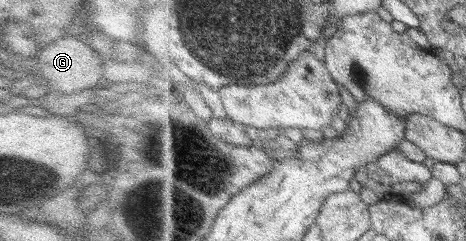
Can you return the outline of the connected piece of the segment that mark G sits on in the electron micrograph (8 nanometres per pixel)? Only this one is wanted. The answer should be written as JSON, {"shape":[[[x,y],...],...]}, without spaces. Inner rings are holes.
{"shape":[[[65,36],[65,38],[59,38],[48,44],[39,51],[38,61],[41,65],[43,80],[49,82],[55,90],[61,90],[65,94],[73,94],[73,92],[79,92],[85,88],[93,89],[104,76],[105,60],[101,58],[101,54],[95,52],[91,44],[87,44],[75,36]]]}

